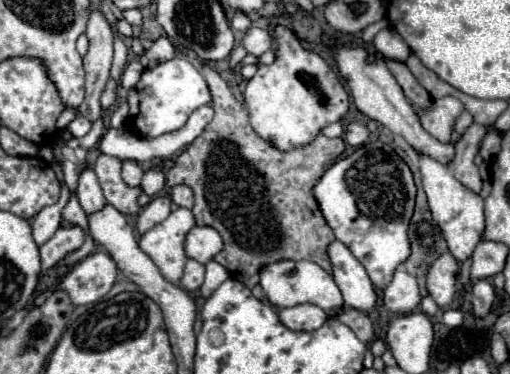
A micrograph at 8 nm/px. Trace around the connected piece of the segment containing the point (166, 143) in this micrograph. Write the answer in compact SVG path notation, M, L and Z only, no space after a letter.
M202 106L198 110L192 112L192 116L188 118L188 122L176 130L176 132L168 132L168 134L162 134L158 138L152 138L152 140L146 140L146 138L138 138L134 134L130 134L128 130L116 130L116 128L110 128L102 140L100 140L100 152L102 154L108 154L108 156L118 156L120 160L126 160L126 158L132 158L136 162L140 162L144 168L150 168L154 166L158 160L164 160L164 158L172 158L174 154L178 154L182 148L186 148L188 144L194 142L194 138L206 128L206 124L212 120L212 114L214 110L210 106Z

